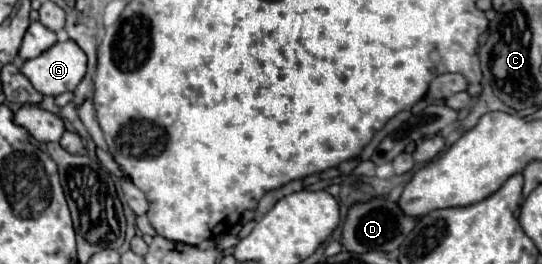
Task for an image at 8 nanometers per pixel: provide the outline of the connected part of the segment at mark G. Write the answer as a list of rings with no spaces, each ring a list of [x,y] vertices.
[[[57,42],[37,58],[25,60],[21,72],[45,96],[73,92],[87,70],[85,52],[73,42]]]

